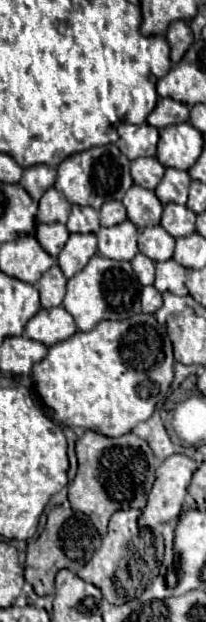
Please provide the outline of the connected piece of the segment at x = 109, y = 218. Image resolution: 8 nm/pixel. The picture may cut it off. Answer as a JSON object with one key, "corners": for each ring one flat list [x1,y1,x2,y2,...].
{"corners":[[106,201,106,205,102,205,102,209,100,209,100,225,112,227,122,221,126,221,126,209,124,209,122,201]]}

